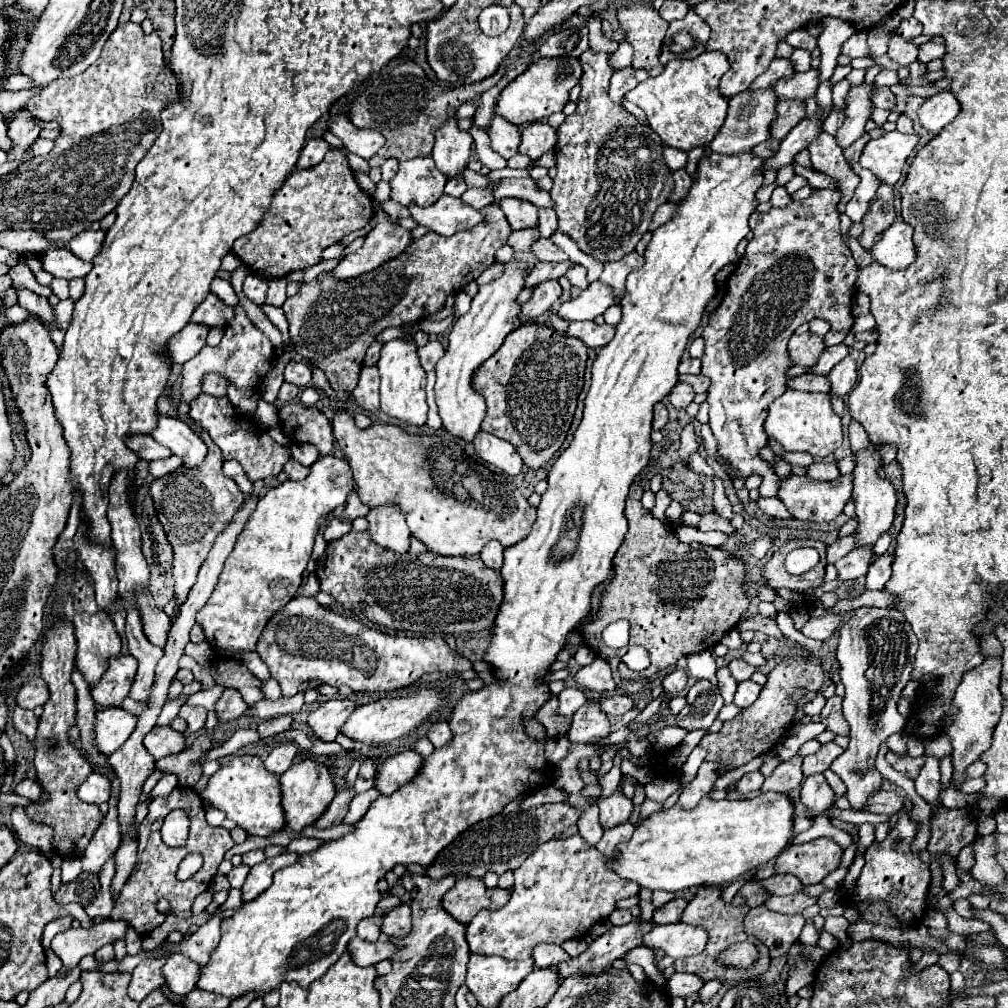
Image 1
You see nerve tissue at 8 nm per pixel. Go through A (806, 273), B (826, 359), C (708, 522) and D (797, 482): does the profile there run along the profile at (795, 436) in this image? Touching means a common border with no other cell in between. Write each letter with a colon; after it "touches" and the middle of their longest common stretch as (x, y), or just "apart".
A: touches (768, 410)
B: apart
C: apart
D: apart

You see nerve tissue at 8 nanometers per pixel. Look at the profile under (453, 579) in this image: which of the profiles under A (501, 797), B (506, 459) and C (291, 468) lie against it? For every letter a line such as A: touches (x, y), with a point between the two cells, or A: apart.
A: touches (502, 597)
B: apart
C: apart

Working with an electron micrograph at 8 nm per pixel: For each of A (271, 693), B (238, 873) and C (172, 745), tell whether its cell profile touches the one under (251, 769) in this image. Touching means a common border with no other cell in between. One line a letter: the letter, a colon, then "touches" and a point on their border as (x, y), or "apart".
A: apart
B: apart
C: apart

